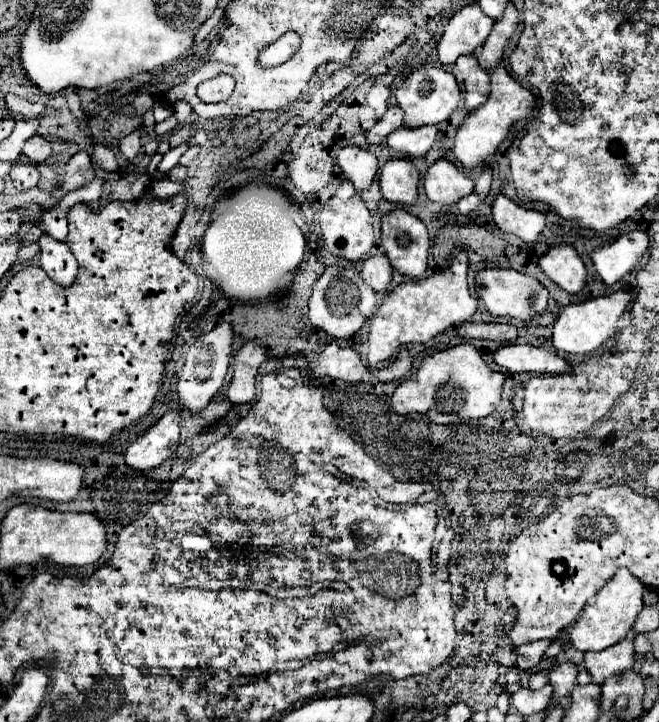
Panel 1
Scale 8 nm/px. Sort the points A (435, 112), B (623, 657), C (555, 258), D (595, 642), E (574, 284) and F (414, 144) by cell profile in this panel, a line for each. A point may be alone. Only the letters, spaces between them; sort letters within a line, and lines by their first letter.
A
B
C E
D
F

